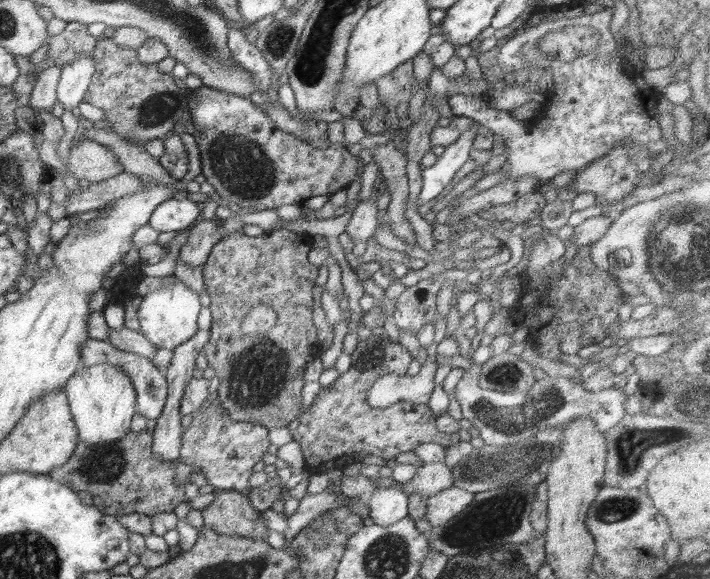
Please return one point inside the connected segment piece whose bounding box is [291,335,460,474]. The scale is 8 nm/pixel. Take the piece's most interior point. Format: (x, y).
(340, 427)

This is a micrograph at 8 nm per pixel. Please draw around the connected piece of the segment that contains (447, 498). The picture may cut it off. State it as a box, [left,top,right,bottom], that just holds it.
[425,485,475,526]

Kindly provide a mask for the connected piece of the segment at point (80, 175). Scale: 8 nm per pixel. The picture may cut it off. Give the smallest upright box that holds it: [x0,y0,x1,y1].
[67,139,124,184]

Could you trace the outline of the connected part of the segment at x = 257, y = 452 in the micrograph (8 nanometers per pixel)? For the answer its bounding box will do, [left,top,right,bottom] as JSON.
[180,402,270,493]

